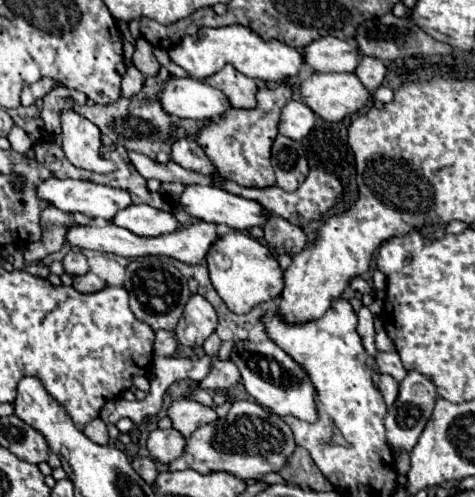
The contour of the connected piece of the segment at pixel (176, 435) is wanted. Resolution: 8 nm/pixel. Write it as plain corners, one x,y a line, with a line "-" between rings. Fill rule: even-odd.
156,428
148,436
148,450
156,462
170,464
178,456
182,456
184,448
186,448
186,438
174,428
166,428
166,430

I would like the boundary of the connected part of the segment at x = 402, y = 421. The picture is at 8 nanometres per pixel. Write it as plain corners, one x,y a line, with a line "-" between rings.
410,370
406,374
406,378
400,382
400,394
398,394
398,400
394,402
394,406
388,410
386,414
386,432
388,432
388,442
392,448
396,448
400,454
398,454
398,464
396,464
396,470
400,474
406,474
408,468
410,468
410,460
408,460
408,452
414,448
416,440
420,438
426,422
430,420
432,412
434,412
434,404
438,400
438,392
436,392
436,386
434,382
416,372
416,370

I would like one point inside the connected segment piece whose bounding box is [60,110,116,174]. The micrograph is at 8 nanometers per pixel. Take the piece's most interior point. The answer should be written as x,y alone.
81,141

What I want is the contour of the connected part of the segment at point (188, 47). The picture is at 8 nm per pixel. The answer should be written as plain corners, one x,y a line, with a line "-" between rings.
224,26
224,28
200,28
194,36
182,38
176,46
168,50
172,62
184,68
192,78
204,80
216,74
224,64
234,64
244,76
262,80
262,82
280,82
290,76
296,76
302,66
302,54
278,40
266,42
256,32
244,26

